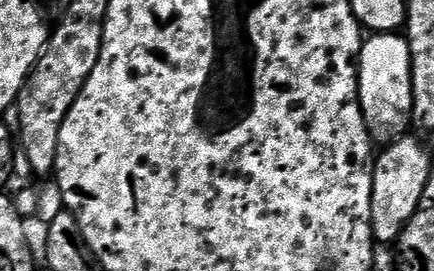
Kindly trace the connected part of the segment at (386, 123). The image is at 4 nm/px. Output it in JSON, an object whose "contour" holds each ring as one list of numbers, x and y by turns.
{"contour":[[383,32,363,43,358,56,358,101,375,141,389,142,407,135,412,114,412,58,405,35]]}

